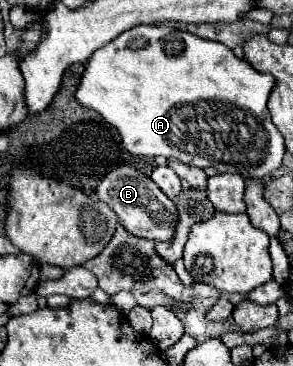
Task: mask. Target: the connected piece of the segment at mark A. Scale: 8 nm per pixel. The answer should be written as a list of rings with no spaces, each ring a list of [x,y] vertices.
[[[137,25],[137,27],[121,33],[117,39],[113,39],[113,43],[109,43],[103,49],[93,53],[93,57],[89,59],[89,65],[83,71],[81,83],[75,91],[75,99],[79,105],[97,111],[109,125],[113,125],[121,135],[123,147],[133,155],[143,155],[143,157],[163,155],[167,159],[175,157],[175,159],[195,165],[199,169],[213,167],[219,173],[239,173],[245,179],[263,179],[265,175],[269,175],[277,169],[277,127],[271,123],[271,117],[267,111],[267,99],[273,89],[273,83],[275,83],[275,79],[271,75],[255,71],[253,67],[249,67],[249,63],[245,59],[235,57],[231,49],[227,49],[225,45],[221,45],[217,41],[207,41],[197,35],[191,35],[191,33],[173,29],[173,27],[165,27],[165,25]]]

